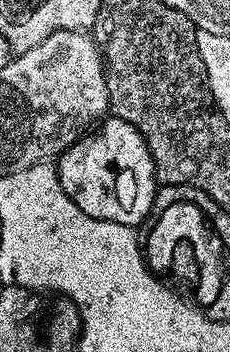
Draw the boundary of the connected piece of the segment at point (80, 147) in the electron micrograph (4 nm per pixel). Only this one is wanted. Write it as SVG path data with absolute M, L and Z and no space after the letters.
M113 115L107 116L97 129L98 133L90 131L79 137L57 158L60 183L84 215L138 227L149 218L156 192L154 160L148 143L132 123Z

